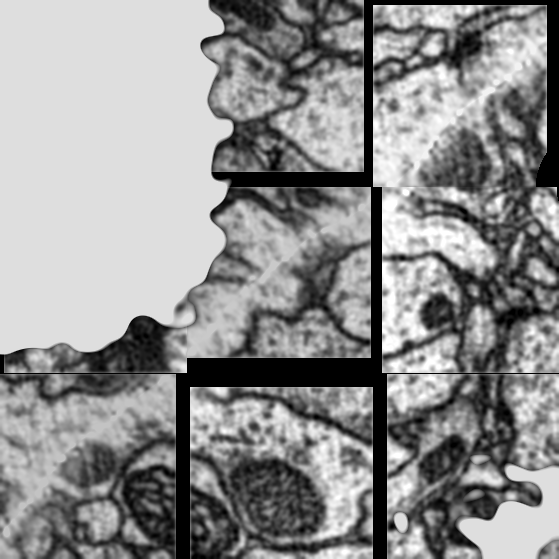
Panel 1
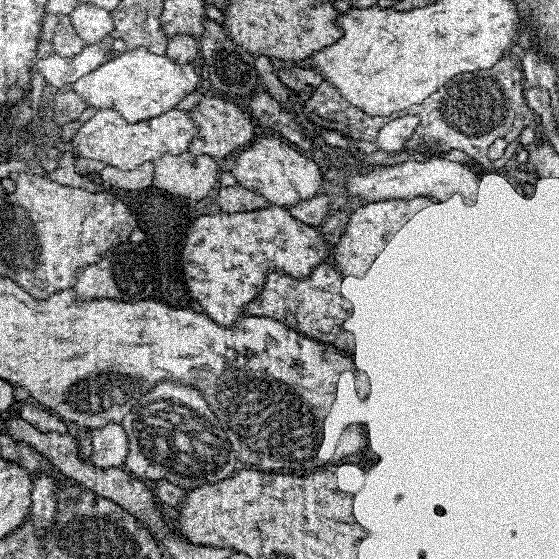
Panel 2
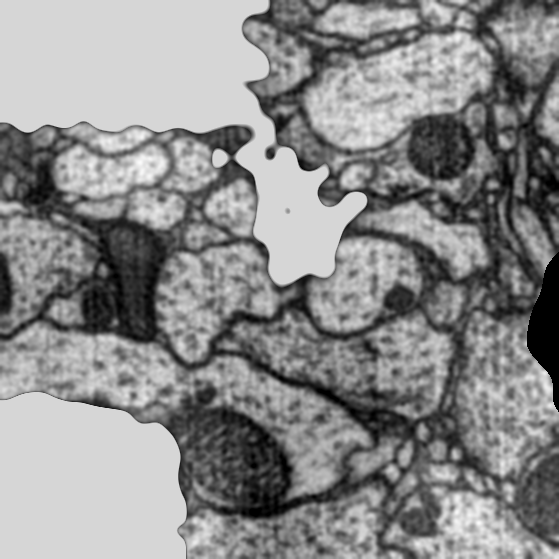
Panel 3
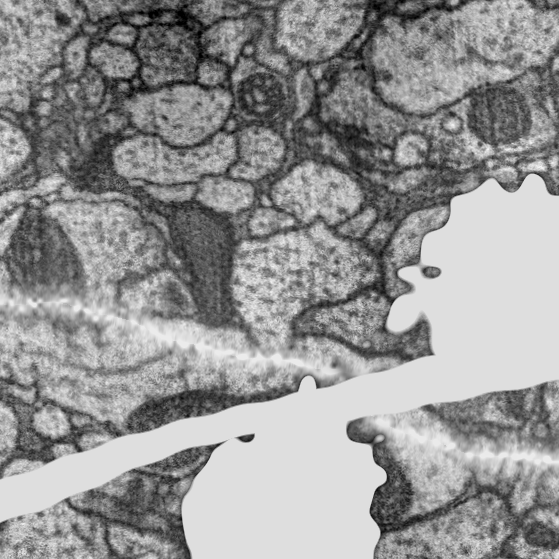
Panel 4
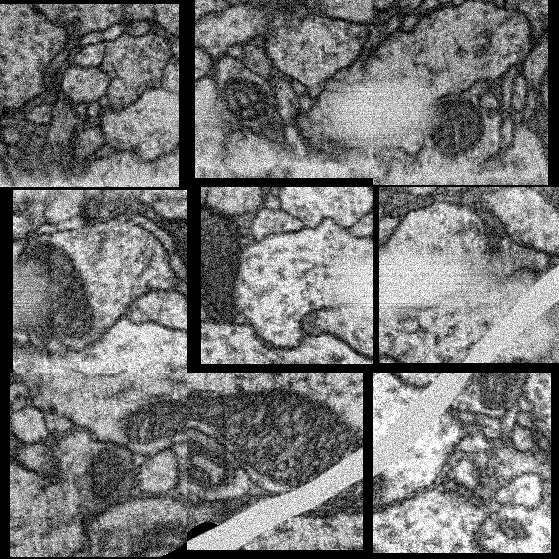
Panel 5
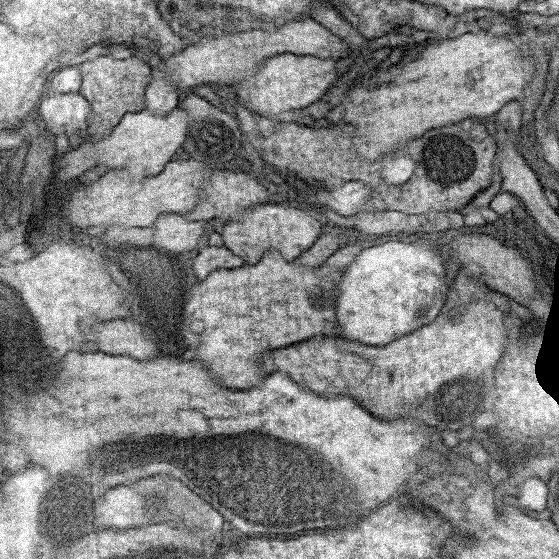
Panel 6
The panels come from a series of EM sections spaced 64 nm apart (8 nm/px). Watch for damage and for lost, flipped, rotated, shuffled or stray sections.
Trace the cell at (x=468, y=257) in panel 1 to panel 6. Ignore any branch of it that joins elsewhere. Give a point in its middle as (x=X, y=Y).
(x=502, y=270)

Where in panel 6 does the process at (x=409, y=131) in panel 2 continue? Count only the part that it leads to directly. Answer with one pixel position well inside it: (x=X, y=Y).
(x=351, y=199)

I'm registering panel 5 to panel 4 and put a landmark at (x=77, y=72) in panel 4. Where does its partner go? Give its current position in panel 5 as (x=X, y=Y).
(x=48, y=96)

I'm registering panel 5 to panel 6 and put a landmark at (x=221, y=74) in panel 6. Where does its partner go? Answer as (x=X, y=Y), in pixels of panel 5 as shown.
(x=256, y=35)

